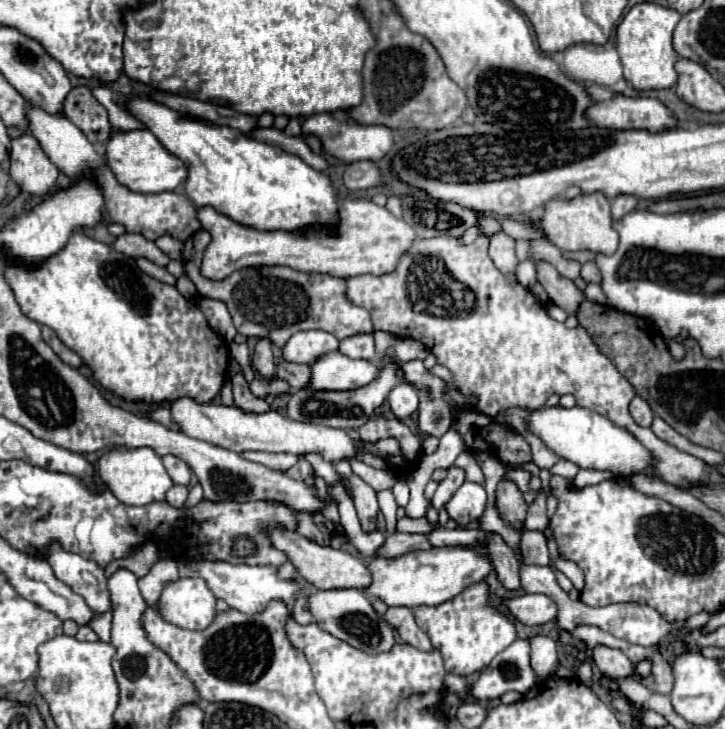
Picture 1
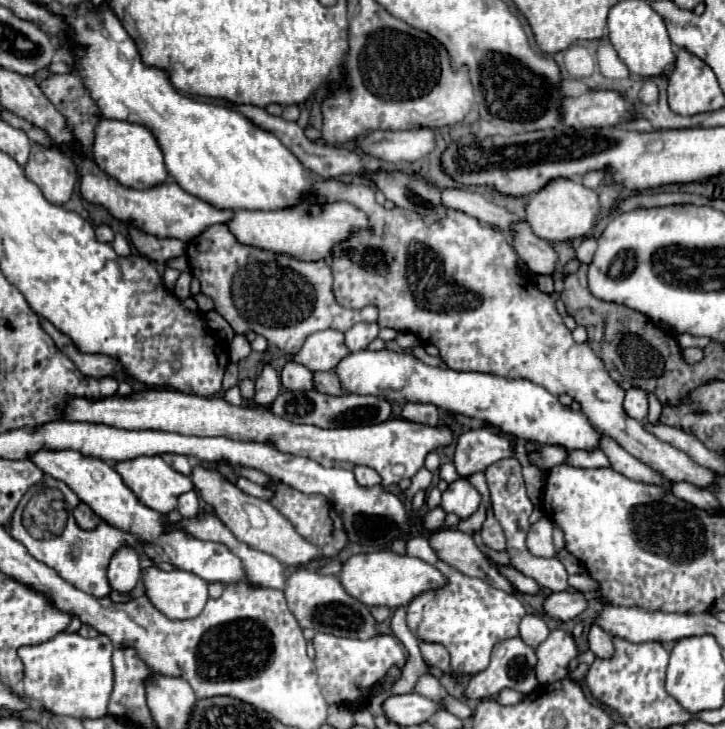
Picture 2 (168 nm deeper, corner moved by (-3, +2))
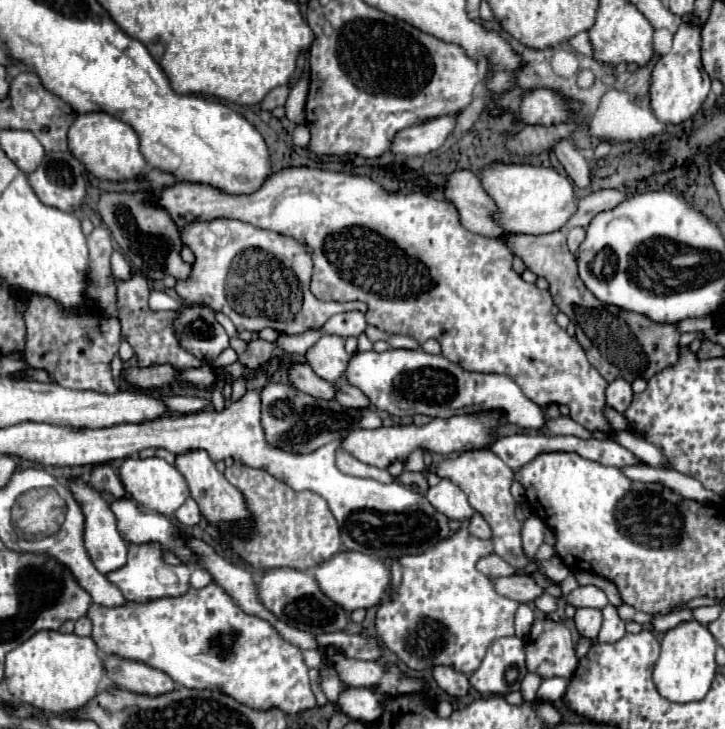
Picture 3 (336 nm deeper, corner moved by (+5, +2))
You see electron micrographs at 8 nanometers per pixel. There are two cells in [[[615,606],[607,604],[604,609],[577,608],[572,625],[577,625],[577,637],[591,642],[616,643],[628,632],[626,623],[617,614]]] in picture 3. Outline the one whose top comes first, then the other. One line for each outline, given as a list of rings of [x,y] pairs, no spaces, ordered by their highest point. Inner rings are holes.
[[[607,604],[602,613],[602,624],[597,636],[597,642],[616,643],[628,632],[626,623],[617,614],[615,606]]]
[[[577,608],[572,625],[577,625],[577,637],[584,637],[597,642],[597,636],[602,624],[602,613],[600,609]]]

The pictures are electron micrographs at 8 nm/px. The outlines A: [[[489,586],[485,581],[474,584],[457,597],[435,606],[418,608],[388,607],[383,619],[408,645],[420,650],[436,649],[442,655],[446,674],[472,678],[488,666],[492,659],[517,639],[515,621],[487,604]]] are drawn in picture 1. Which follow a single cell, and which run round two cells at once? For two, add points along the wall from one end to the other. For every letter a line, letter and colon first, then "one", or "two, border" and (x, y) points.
A: two, border (414, 609), (412, 611), (415, 623), (426, 635), (433, 647)

